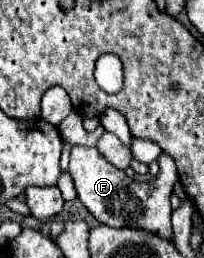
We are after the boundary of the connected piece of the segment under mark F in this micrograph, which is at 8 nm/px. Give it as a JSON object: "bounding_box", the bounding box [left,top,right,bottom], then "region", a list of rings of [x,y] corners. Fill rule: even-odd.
{"bounding_box":[69,145,177,241],"region":[[[81,145],[73,147],[71,161],[69,161],[69,173],[75,181],[77,197],[99,223],[117,227],[117,229],[119,227],[143,229],[173,241],[169,197],[171,197],[173,185],[177,183],[177,167],[167,153],[161,153],[159,167],[161,171],[157,179],[149,183],[137,183],[129,179],[123,169],[117,169],[115,165],[111,165],[95,147],[81,147]]]}

